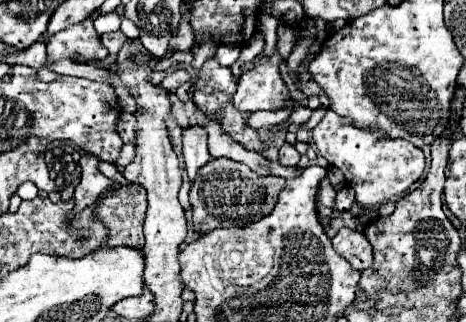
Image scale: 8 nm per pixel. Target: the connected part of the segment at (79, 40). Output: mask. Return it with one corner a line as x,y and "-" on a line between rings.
90,18
58,32
54,38
48,40
48,62
72,56
104,58
106,54
108,50
102,46

